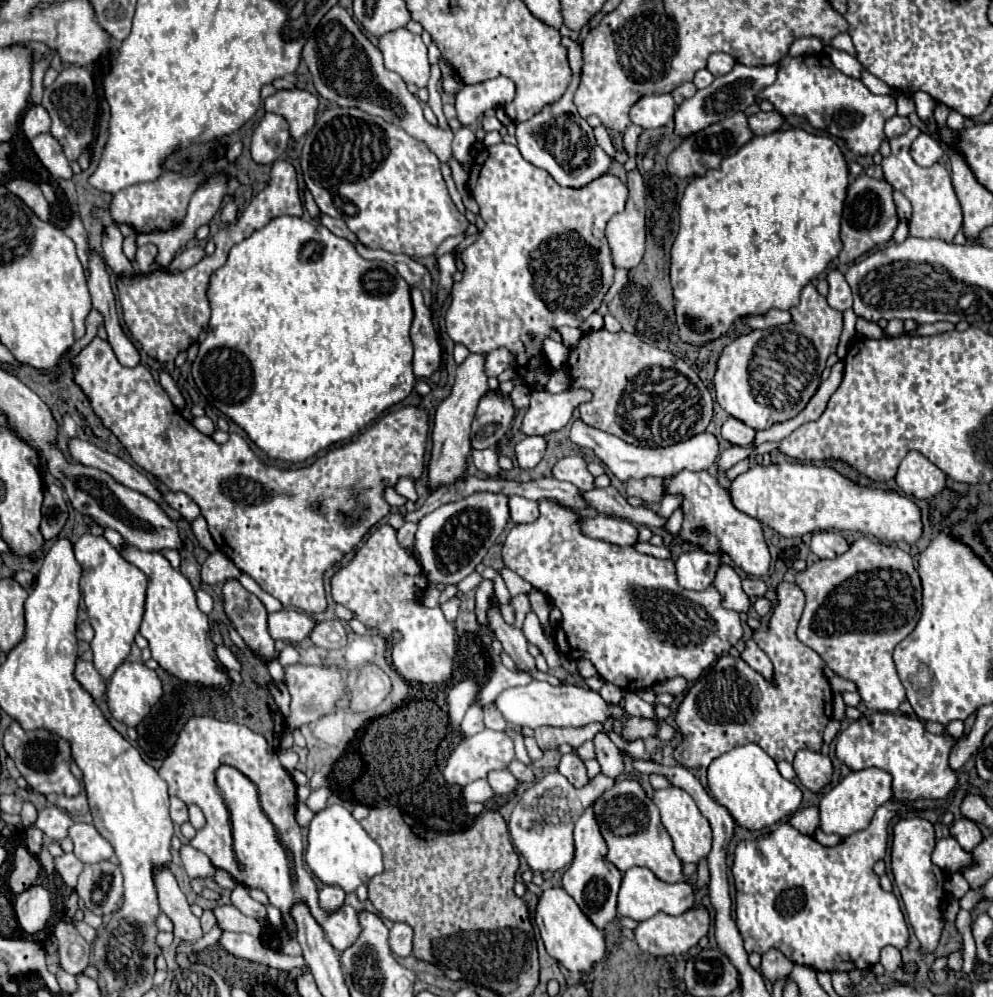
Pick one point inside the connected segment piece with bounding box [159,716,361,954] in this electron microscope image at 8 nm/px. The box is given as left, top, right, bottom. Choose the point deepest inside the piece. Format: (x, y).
(204, 744)

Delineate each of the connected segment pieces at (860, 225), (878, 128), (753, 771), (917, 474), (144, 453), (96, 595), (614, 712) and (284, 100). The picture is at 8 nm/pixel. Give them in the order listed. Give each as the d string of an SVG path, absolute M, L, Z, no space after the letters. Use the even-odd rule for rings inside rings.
M859 176L847 186L845 208L841 218L841 240L843 250L839 252L841 264L851 264L859 256L867 254L875 246L885 246L893 240L893 232L899 224L897 208L893 202L893 186L887 180L877 180L871 176Z
M827 52L811 56L783 56L777 62L777 80L757 94L757 100L769 100L781 116L803 116L815 128L827 128L829 136L845 140L853 154L867 156L879 150L883 142L883 126L895 116L895 98L871 94L861 80L845 76L837 70Z
M757 744L737 746L713 760L709 764L709 790L711 796L729 810L735 822L751 832L765 830L795 814L801 804L801 790L779 774L773 758Z
M911 450L903 458L895 480L897 486L915 500L933 498L945 488L945 474L917 450Z
M95 338L77 356L75 364L77 384L89 396L95 414L127 448L133 462L159 478L169 490L185 492L201 508L201 516L207 520L209 532L219 550L241 572L247 572L263 592L275 596L287 608L295 606L307 614L325 612L327 598L323 574L341 562L343 556L351 552L383 516L389 514L391 506L383 498L383 490L387 486L395 488L399 478L419 480L425 472L425 446L429 438L429 412L425 408L405 406L389 412L353 442L329 450L311 466L283 470L263 464L239 434L229 434L225 444L215 444L209 436L201 434L175 408L171 410L171 398L163 386L153 380L145 366L121 366L107 340Z
M83 534L75 544L75 558L79 562L79 566L83 568L81 572L81 592L83 592L83 600L87 606L87 614L89 614L89 622L95 630L95 636L91 640L91 652L93 652L93 666L99 670L99 674L103 676L103 680L107 682L113 672L117 670L117 666L123 664L123 660L129 656L131 652L131 644L135 634L141 628L141 620L143 620L143 612L145 612L145 590L147 590L147 576L135 568L133 564L129 564L127 560L123 560L121 552L117 548L113 548L103 536L93 536L93 534Z
M533 680L527 686L515 686L515 688L505 688L497 698L495 698L495 708L501 712L501 716L513 724L515 728L539 728L539 726L585 726L591 722L605 722L607 716L621 718L625 712L621 706L611 706L607 704L599 692L573 686L573 684L561 684L561 686L551 686L547 682Z
M299 88L279 90L277 94L265 98L265 110L279 114L287 120L293 140L299 140L313 128L317 106L317 96Z

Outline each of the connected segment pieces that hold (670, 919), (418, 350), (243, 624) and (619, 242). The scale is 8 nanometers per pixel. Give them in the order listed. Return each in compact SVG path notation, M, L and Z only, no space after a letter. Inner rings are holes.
M705 908L697 910L687 910L681 916L669 916L669 914L657 914L649 920L643 920L637 924L635 932L635 942L645 954L653 956L679 956L689 952L709 930L709 914Z
M411 288L411 302L413 302L413 326L411 326L411 342L415 348L413 356L413 372L417 378L429 378L441 360L441 348L433 330L431 312L423 304L423 294L419 288Z
M227 578L221 594L223 610L233 628L257 656L269 660L275 646L267 632L267 610L263 602L255 594L247 592L237 578Z
M639 170L627 172L629 200L619 216L613 216L605 228L615 268L635 268L645 252L645 186Z

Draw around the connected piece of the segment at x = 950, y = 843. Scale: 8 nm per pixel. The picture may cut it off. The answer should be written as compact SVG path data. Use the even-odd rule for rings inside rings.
M949 836L949 838L937 840L933 850L933 864L937 864L945 872L959 872L963 866L969 866L973 862L971 862L971 854L965 852L957 844L957 840Z

